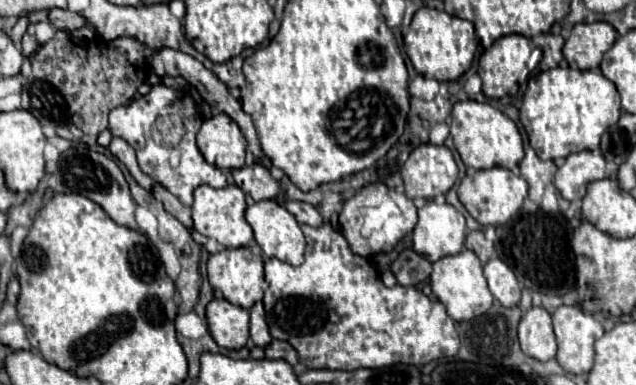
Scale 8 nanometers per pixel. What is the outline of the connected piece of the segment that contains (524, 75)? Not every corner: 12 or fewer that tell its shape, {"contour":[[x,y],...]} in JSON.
{"contour":[[523,35],[499,37],[479,59],[489,99],[515,95],[542,59]]}

